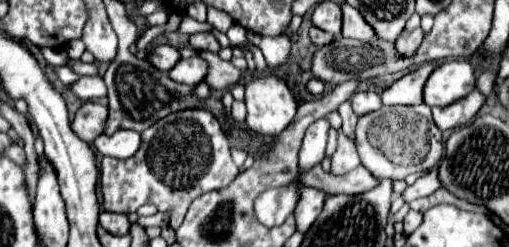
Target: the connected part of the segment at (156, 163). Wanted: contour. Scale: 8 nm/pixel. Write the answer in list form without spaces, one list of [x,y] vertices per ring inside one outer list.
[[[207,109],[179,111],[169,117],[159,119],[157,123],[153,123],[149,129],[143,131],[141,147],[133,157],[129,157],[129,159],[103,157],[101,167],[99,167],[103,209],[127,213],[127,211],[131,211],[131,207],[137,207],[137,203],[153,203],[153,205],[157,205],[159,211],[171,211],[171,227],[177,229],[193,199],[197,199],[199,195],[203,195],[207,191],[227,187],[235,179],[237,173],[239,173],[239,167],[231,161],[227,137],[225,137],[219,121],[215,119],[215,115]]]

